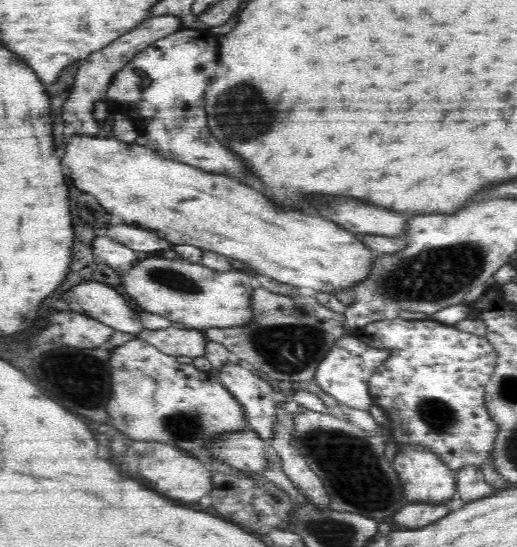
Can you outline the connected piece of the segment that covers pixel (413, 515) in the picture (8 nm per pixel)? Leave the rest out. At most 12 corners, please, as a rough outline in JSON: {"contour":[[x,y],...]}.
{"contour":[[452,502],[408,503],[394,514],[404,530],[418,530],[452,512]]}

